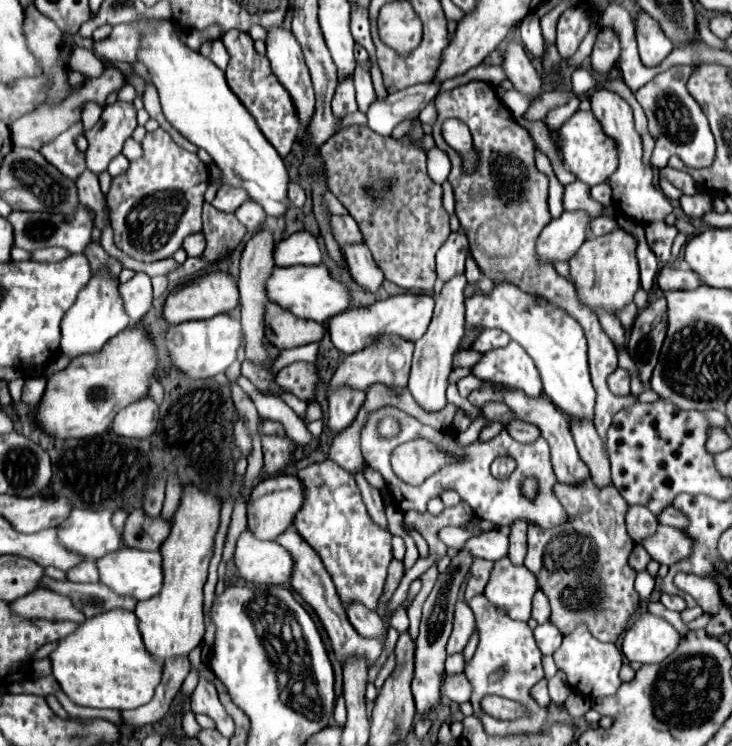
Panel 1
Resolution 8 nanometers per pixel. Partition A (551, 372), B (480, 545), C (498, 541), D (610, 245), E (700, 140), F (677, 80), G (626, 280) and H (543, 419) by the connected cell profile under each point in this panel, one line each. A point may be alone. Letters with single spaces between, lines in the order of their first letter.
A
B C
D G
E F
H

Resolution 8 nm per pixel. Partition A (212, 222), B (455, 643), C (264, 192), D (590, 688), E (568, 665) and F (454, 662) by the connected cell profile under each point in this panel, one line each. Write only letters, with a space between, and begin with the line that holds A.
A
B
C
D E
F

